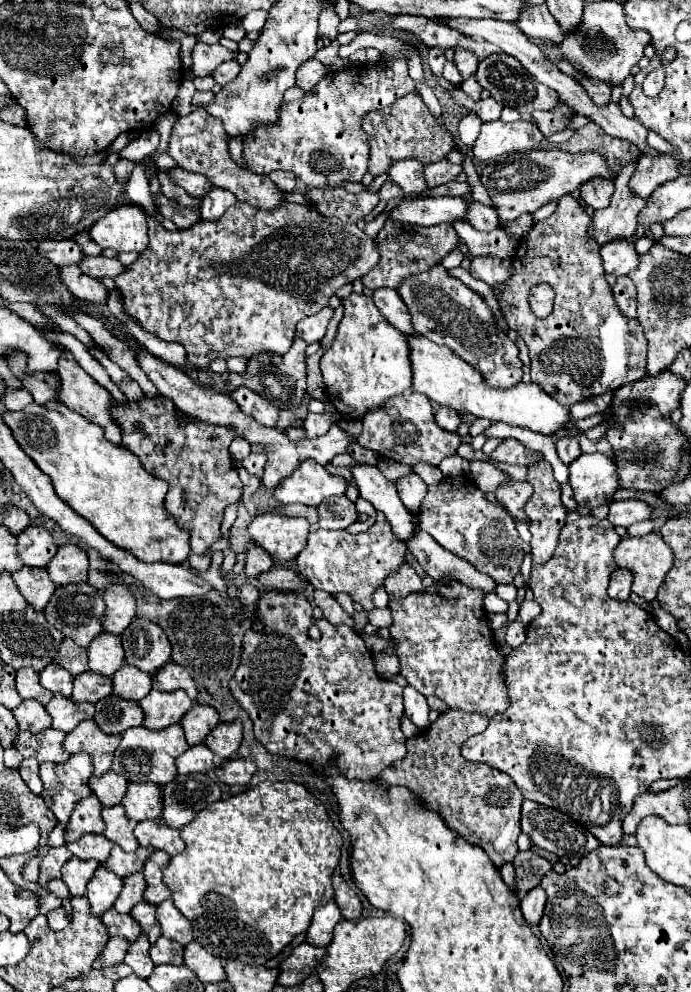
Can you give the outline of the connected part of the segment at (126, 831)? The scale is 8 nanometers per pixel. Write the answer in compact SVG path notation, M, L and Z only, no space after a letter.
M113 806L113 808L103 808L101 810L101 818L105 822L105 836L107 840L115 842L117 846L121 846L125 852L135 852L139 848L135 836L133 836L133 828L135 828L135 820L127 818L125 808Z

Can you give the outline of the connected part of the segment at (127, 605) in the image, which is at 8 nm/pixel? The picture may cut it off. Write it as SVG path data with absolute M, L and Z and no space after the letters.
M109 584L109 590L103 592L105 598L105 614L103 614L103 630L119 636L135 618L135 598L125 584Z

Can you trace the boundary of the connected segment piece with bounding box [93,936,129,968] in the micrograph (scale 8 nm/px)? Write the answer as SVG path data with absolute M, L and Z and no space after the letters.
M119 936L117 938L109 938L105 950L93 962L93 968L107 968L107 966L121 964L123 958L125 958L125 954L127 954L127 948L129 948L129 942L127 940L121 940Z

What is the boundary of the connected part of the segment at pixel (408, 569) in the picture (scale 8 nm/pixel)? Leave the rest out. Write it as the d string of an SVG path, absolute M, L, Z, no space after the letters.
M403 562L397 574L389 574L389 578L385 578L385 588L391 596L401 598L401 596L407 596L409 592L419 592L423 584L415 568L409 562Z

